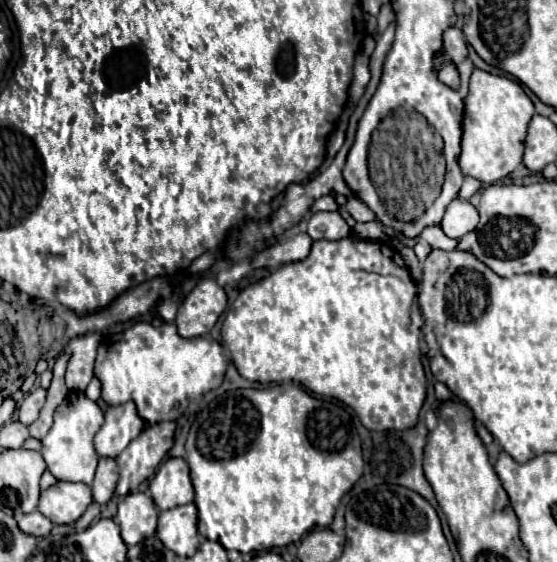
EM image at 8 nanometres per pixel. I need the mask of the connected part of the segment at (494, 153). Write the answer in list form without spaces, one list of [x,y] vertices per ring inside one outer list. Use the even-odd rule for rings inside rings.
[[[476,68],[476,72],[472,72],[470,76],[462,116],[462,152],[458,160],[462,174],[472,176],[484,184],[494,184],[506,178],[518,164],[522,164],[522,140],[534,114],[534,104],[518,82]]]

